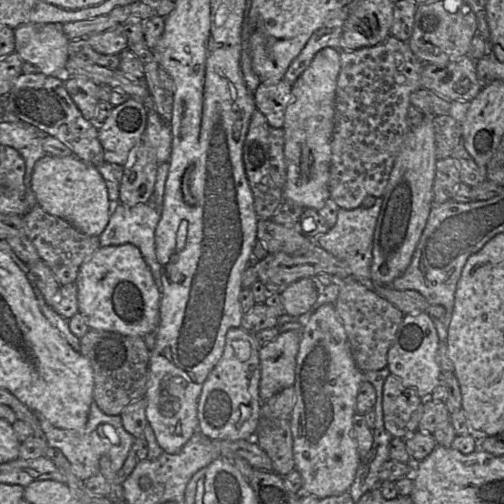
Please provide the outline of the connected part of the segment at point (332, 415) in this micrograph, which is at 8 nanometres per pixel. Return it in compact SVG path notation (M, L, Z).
M327 303L311 314L302 328L295 369L295 404L289 422L295 470L302 479L301 495L338 496L351 487L361 461L353 435L356 399L364 373L356 365L335 304Z

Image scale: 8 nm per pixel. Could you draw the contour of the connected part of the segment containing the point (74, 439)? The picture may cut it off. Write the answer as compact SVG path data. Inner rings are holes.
M95 401L90 405L85 426L79 430L56 428L45 418L37 417L40 427L46 436L48 446L59 449L71 464L75 475L84 482L89 477L100 472L99 459L104 455L110 459L113 470L119 472L135 440L135 438L124 429L120 415L107 415L97 406ZM103 424L110 424L115 428L120 438L119 444L114 445L109 441L103 431Z

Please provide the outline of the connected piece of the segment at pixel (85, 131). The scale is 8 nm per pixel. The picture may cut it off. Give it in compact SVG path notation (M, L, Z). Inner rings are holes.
M41 72L22 73L14 82L8 95L2 100L7 113L12 113L20 121L57 138L66 144L73 155L80 160L96 167L105 162L103 148L98 139L98 126L82 116L61 79Z

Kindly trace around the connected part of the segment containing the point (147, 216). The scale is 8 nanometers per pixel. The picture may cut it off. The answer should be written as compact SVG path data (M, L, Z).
M116 203L113 205L107 226L99 235L99 241L104 247L126 243L138 247L161 293L161 266L155 249L155 229L160 216L161 207L153 203L139 204L134 207Z

